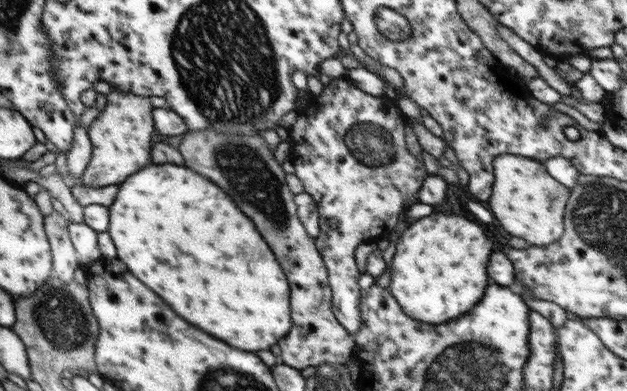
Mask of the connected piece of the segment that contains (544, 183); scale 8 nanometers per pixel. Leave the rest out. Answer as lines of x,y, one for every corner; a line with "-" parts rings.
503,154
494,160
494,188
488,200
490,212
500,226
512,236
520,236
530,244
543,247
555,243
564,232
564,210
570,190
554,180
544,164
525,156

